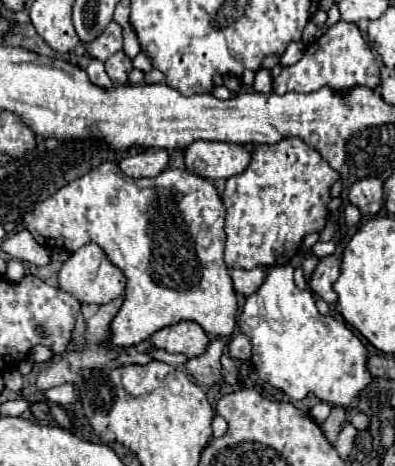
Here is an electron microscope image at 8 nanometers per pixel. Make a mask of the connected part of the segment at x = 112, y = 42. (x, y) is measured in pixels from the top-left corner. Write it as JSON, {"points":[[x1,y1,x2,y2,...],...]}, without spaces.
{"points":[[112,21,110,27,106,27,104,35,98,37,94,43,86,43,86,51,102,61,106,61,120,49,122,49,122,25,116,21]]}

